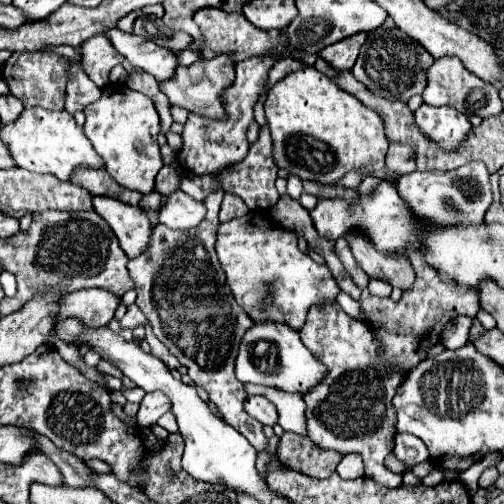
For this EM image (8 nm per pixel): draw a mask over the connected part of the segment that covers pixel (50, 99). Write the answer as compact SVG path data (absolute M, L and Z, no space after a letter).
M12 52L10 60L2 68L2 78L10 86L10 94L22 100L26 108L40 106L46 110L64 110L66 92L66 58L54 52Z

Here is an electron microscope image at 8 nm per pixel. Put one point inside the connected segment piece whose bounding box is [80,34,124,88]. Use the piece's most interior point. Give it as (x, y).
(98, 56)

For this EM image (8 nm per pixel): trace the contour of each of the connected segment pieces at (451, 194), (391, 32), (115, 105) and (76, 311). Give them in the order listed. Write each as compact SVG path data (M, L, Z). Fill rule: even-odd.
M470 162L456 170L414 170L398 180L398 190L414 216L438 226L480 224L492 204L490 174L482 162Z
M376 28L368 34L366 42L362 44L362 52L358 54L358 60L352 68L352 74L358 82L362 82L372 94L390 98L390 100L402 100L408 102L410 96L422 94L426 88L426 72L434 64L434 58L422 44L406 36L400 28Z
M108 84L102 90L102 98L86 106L84 114L84 132L90 138L94 150L106 162L106 172L120 186L150 194L154 190L156 174L163 167L160 146L156 142L160 134L160 118L152 100L140 92L130 90L126 84Z
M104 288L70 292L70 296L66 296L60 304L58 322L64 318L78 318L90 328L106 326L114 318L120 302L120 296L114 296L114 292L106 292Z

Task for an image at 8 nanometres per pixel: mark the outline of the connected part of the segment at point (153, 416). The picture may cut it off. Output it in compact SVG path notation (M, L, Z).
M152 392L146 394L144 400L140 402L140 410L136 414L136 422L142 428L148 428L152 424L158 422L158 418L170 410L170 400L166 400L166 396L162 396L162 392Z

